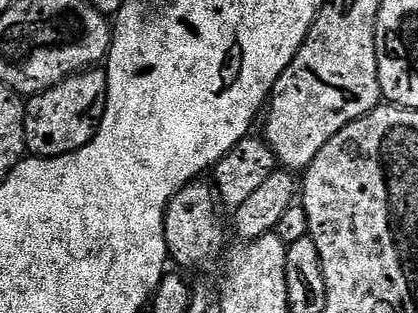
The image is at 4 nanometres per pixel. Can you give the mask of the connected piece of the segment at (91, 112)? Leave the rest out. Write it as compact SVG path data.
M100 69L69 74L53 82L50 89L31 96L24 109L24 146L27 154L42 159L53 159L91 143L100 118L104 115L107 96L108 76Z

